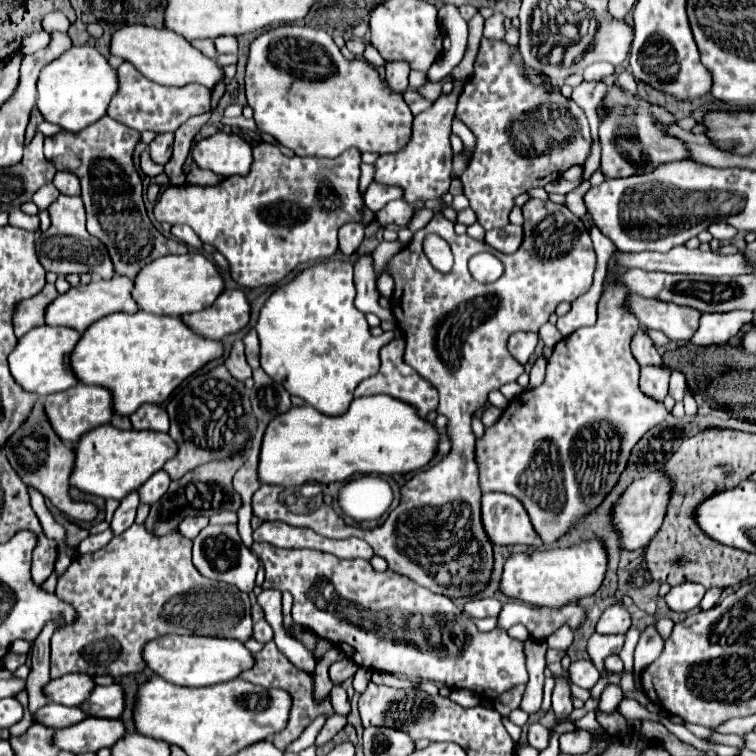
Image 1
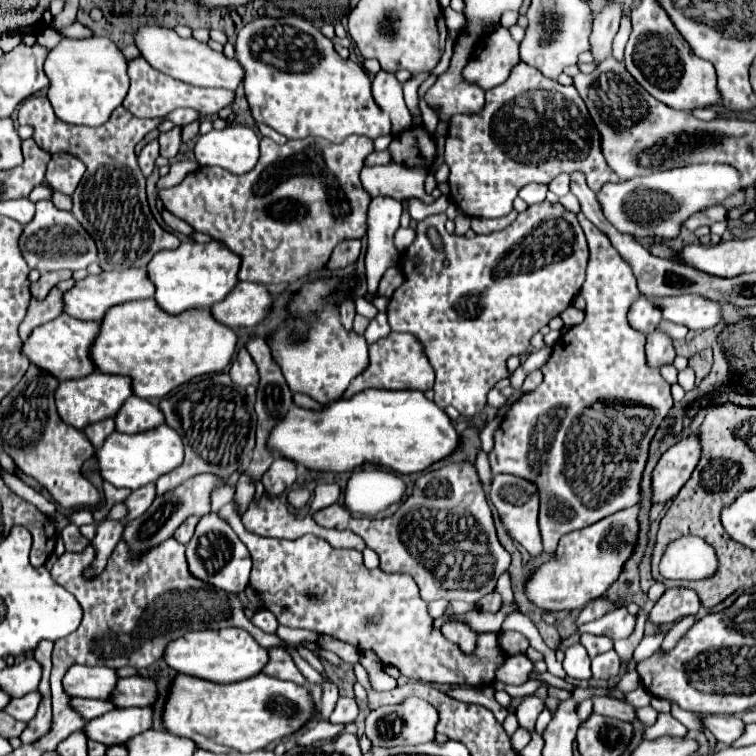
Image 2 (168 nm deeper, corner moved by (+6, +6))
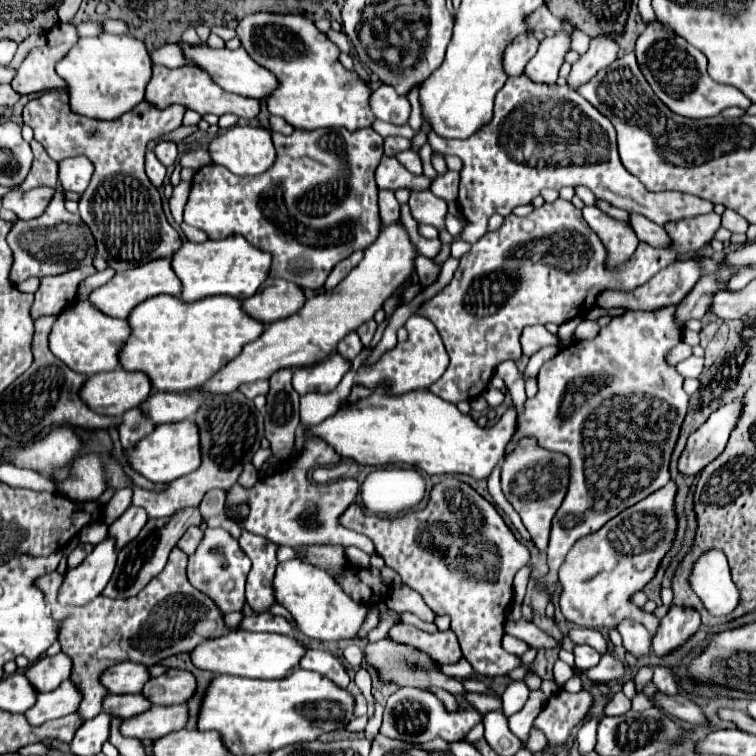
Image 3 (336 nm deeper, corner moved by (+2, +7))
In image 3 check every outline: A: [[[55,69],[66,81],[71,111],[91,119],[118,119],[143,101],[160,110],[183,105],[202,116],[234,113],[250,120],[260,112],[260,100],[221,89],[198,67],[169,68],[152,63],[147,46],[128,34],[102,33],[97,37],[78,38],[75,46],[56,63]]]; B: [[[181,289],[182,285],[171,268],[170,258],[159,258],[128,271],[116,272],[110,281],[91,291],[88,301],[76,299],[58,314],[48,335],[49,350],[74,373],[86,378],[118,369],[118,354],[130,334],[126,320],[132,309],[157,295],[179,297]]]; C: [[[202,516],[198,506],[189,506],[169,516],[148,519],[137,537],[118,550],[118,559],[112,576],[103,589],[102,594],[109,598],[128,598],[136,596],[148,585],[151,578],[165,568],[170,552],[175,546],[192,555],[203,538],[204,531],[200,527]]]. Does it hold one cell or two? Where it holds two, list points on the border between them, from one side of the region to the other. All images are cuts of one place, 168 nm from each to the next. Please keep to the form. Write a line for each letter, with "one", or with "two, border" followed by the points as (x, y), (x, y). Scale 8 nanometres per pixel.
A: two, border (154, 64), (151, 67), (151, 72), (145, 85), (144, 100)
B: two, border (89, 300), (98, 310), (106, 315), (125, 320)
C: two, border (198, 525), (192, 524), (178, 539), (177, 545)

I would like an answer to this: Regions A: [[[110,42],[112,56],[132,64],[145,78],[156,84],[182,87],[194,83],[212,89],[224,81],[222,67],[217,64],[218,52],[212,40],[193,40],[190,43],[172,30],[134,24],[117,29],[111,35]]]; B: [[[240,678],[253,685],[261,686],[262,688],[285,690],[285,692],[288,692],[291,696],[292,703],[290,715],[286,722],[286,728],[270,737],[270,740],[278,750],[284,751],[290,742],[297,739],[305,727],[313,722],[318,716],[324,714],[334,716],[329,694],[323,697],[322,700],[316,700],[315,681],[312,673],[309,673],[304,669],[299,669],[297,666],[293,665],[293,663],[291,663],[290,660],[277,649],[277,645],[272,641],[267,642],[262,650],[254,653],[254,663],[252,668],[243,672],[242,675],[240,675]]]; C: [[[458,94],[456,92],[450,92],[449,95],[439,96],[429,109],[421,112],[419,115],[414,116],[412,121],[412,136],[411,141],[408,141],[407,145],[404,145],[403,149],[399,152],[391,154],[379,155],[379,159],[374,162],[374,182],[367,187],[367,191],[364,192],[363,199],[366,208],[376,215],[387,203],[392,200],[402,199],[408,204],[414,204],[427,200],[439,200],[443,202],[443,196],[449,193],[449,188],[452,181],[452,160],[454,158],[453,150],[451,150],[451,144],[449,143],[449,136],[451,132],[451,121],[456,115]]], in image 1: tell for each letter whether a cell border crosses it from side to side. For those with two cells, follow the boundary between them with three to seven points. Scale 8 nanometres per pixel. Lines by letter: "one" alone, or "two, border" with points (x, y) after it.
A: two, border (190, 43), (208, 57), (216, 60)
B: one
C: two, border (374, 181), (397, 185), (402, 190), (402, 198)

